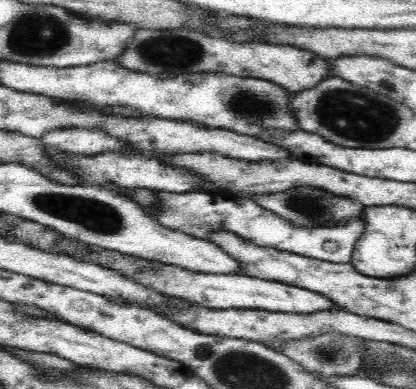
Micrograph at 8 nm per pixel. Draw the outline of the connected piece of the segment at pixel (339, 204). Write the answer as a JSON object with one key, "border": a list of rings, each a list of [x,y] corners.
{"border":[[[295,185],[295,187],[289,187],[285,191],[273,191],[273,193],[255,193],[255,195],[249,195],[249,199],[268,212],[273,212],[284,220],[291,222],[291,224],[303,227],[303,229],[342,226],[348,224],[351,220],[367,219],[371,212],[353,197],[335,195],[310,185]]]}

